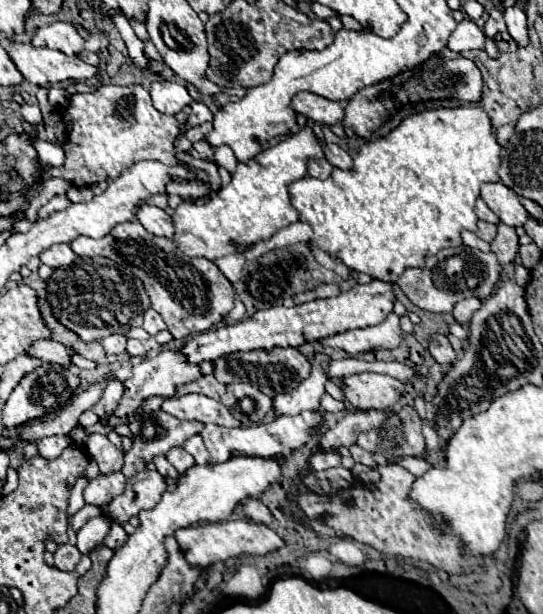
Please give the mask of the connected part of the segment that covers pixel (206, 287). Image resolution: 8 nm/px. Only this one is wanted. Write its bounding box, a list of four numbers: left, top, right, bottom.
[71,222,233,340]

